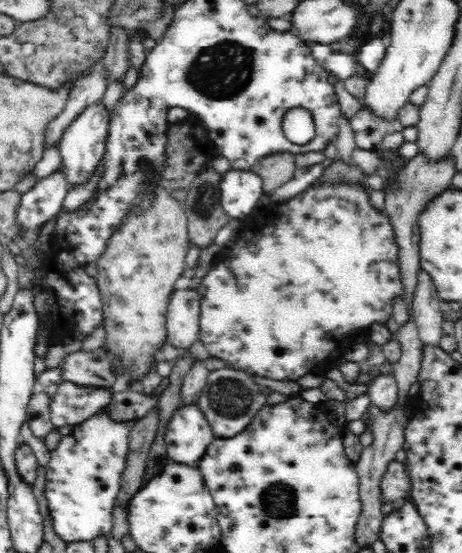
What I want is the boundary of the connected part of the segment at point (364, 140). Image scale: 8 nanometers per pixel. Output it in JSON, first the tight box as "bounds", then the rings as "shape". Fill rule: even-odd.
{"bounds":[350,104,392,151],"shape":[[[360,104],[360,110],[355,117],[350,120],[351,128],[354,132],[356,146],[373,151],[392,132],[391,121],[383,120],[365,108],[365,104]]]}

